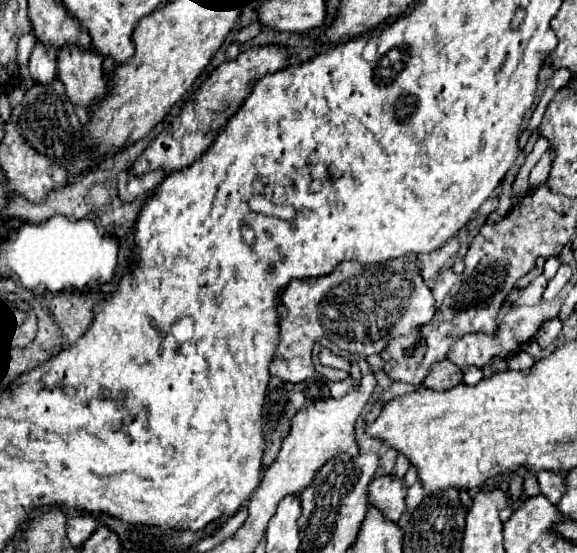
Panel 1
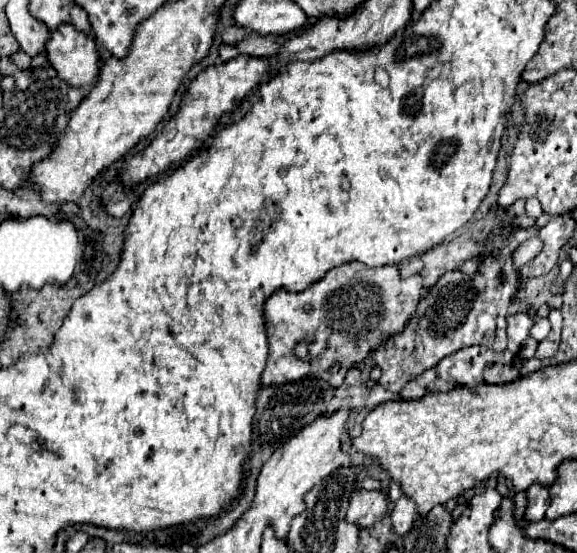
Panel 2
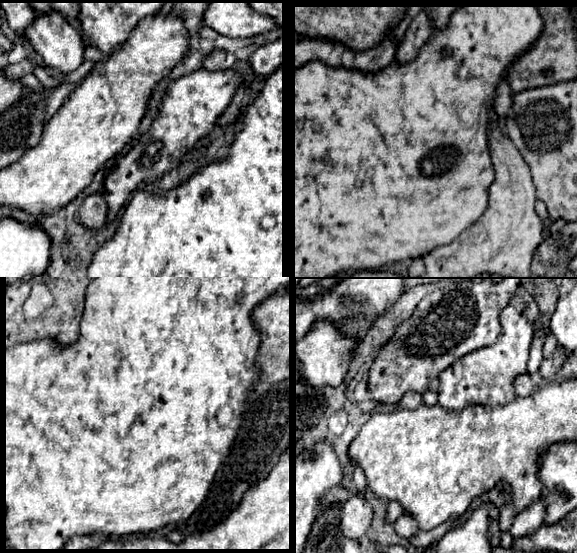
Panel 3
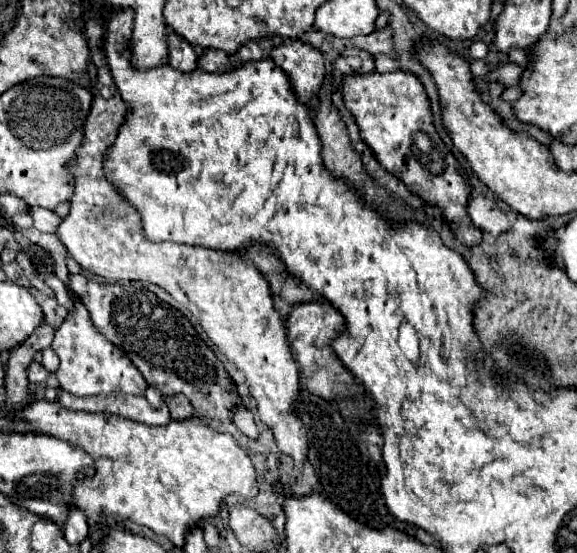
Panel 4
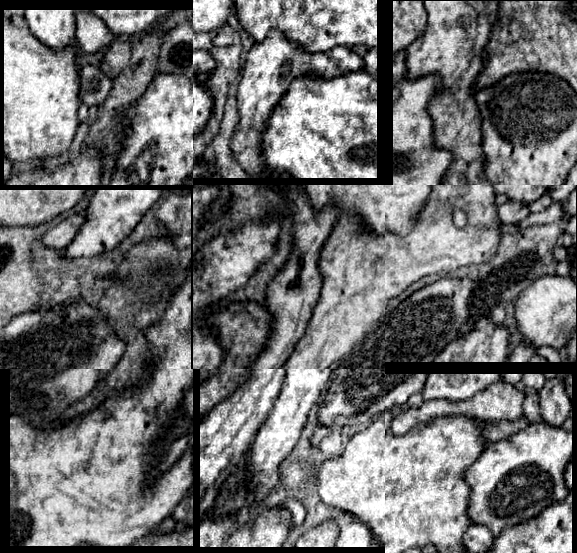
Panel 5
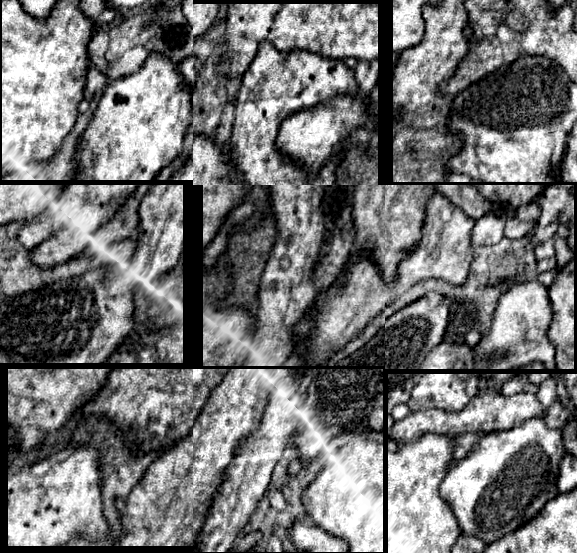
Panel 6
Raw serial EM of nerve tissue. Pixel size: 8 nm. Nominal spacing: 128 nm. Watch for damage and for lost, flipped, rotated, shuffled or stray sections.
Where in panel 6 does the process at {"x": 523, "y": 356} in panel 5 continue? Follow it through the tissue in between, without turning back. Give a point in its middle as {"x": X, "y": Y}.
{"x": 516, "y": 385}

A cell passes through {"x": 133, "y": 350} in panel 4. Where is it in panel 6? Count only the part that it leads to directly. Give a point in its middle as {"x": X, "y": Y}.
{"x": 344, "y": 394}

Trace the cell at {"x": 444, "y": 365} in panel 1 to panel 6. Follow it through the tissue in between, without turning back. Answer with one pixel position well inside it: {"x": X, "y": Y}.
{"x": 378, "y": 420}

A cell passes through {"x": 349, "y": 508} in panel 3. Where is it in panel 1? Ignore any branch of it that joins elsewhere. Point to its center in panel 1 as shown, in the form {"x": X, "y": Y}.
{"x": 388, "y": 492}

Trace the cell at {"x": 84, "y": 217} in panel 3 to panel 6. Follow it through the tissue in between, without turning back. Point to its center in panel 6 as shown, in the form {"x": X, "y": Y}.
{"x": 32, "y": 236}

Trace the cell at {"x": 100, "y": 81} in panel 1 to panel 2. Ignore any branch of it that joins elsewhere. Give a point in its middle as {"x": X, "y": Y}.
{"x": 77, "y": 58}

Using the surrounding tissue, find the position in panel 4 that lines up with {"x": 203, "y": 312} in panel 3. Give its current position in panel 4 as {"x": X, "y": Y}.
{"x": 378, "y": 316}

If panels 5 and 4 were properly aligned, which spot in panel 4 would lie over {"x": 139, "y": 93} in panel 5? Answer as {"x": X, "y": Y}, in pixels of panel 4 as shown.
{"x": 440, "y": 83}

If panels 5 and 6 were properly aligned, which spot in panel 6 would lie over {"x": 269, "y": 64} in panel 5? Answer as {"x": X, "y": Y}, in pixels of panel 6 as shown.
{"x": 267, "y": 72}

